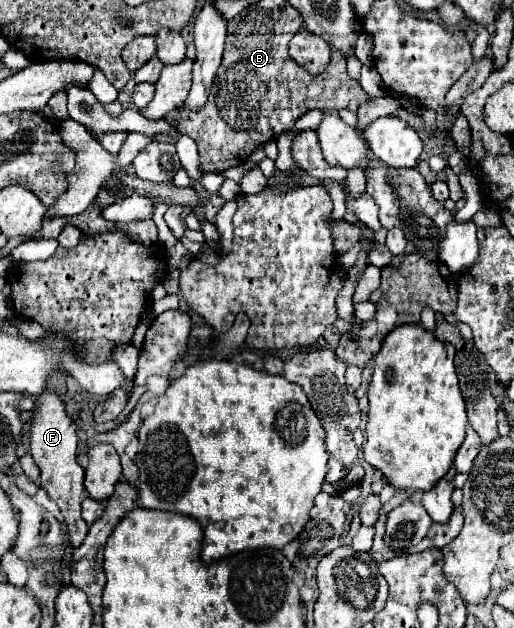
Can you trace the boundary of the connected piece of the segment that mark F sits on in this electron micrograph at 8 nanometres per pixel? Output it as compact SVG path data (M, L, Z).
M45 390L45 394L37 396L37 408L33 408L33 414L35 414L35 420L29 430L29 438L31 438L29 454L33 456L35 464L41 470L39 486L59 506L65 526L67 526L71 548L77 550L83 544L83 540L89 532L89 526L81 518L81 494L83 494L83 472L85 470L77 464L75 424L67 418L61 398L57 394L49 394L47 390Z

